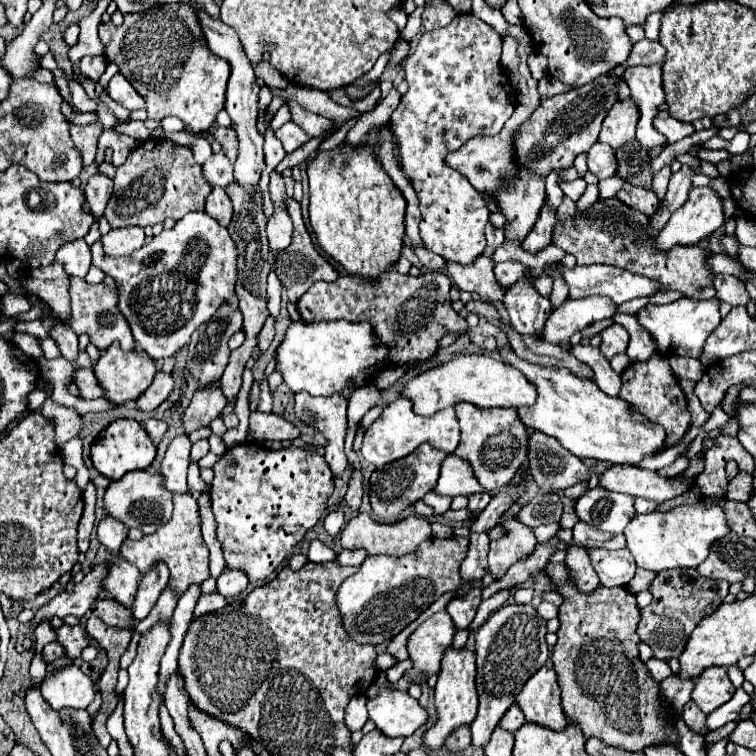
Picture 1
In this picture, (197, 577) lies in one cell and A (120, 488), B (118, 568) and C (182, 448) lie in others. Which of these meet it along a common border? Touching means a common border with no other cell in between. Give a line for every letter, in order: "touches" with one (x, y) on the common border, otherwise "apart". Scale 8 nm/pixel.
A: touches (164, 522)
B: touches (132, 565)
C: touches (180, 492)

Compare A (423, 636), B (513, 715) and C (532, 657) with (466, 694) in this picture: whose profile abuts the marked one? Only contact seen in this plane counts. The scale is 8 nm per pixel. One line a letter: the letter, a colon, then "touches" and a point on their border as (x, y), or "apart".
A: touches (442, 658)
B: apart
C: touches (475, 689)

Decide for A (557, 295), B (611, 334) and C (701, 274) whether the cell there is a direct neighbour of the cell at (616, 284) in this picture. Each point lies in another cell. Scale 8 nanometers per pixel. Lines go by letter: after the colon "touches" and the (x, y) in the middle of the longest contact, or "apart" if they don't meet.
A: touches (563, 283)
B: apart
C: touches (624, 269)

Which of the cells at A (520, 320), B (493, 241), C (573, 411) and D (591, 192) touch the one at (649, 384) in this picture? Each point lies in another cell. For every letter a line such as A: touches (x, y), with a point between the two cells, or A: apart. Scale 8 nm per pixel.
A: apart
B: apart
C: touches (645, 416)
D: apart

